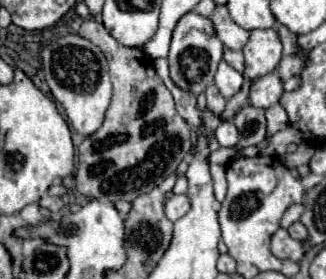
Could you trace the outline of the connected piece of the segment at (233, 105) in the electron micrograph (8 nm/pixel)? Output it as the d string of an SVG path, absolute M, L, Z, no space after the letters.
M246 79L246 83L244 83L242 89L240 89L240 93L236 93L232 99L228 99L226 109L224 109L224 113L222 113L222 119L232 119L232 117L236 115L236 111L238 111L240 107L244 107L246 97L248 97L248 91L250 91L250 85L252 85L252 79Z

